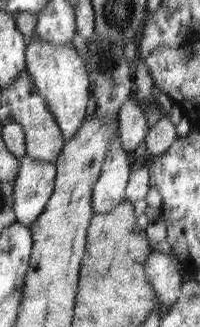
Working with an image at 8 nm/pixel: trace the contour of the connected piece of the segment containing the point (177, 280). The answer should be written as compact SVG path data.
M152 251L145 262L149 282L152 283L161 303L172 306L181 298L184 285L184 270L179 267L171 255Z

